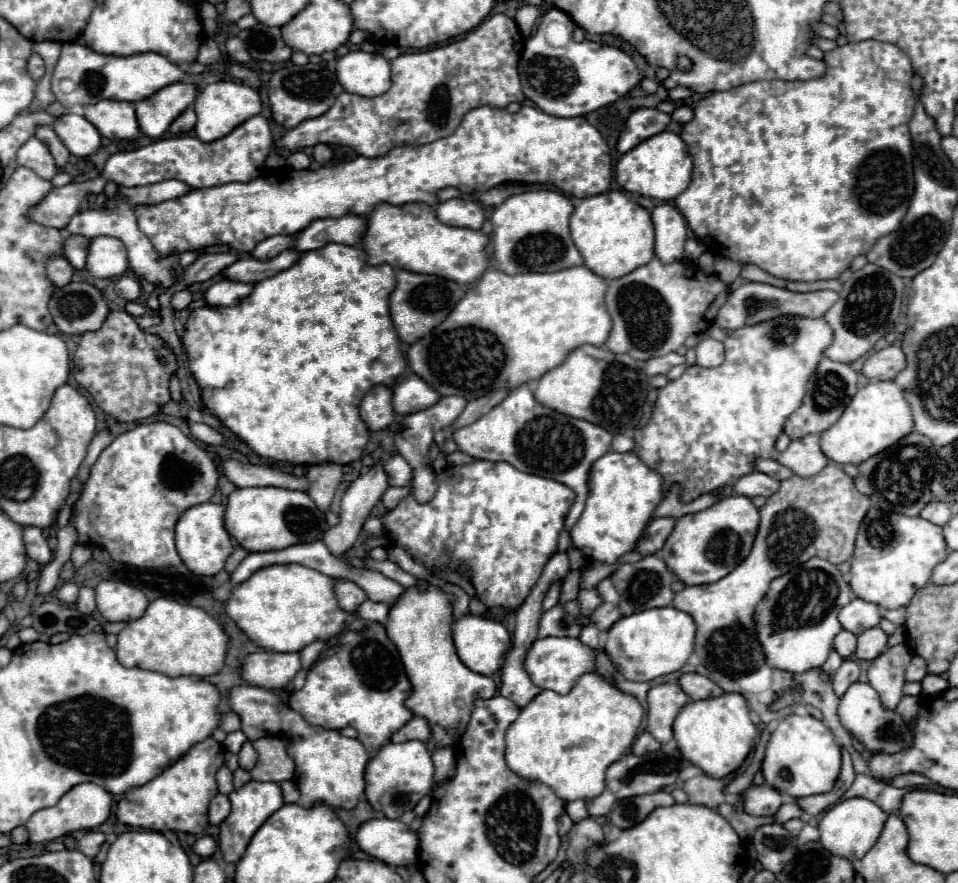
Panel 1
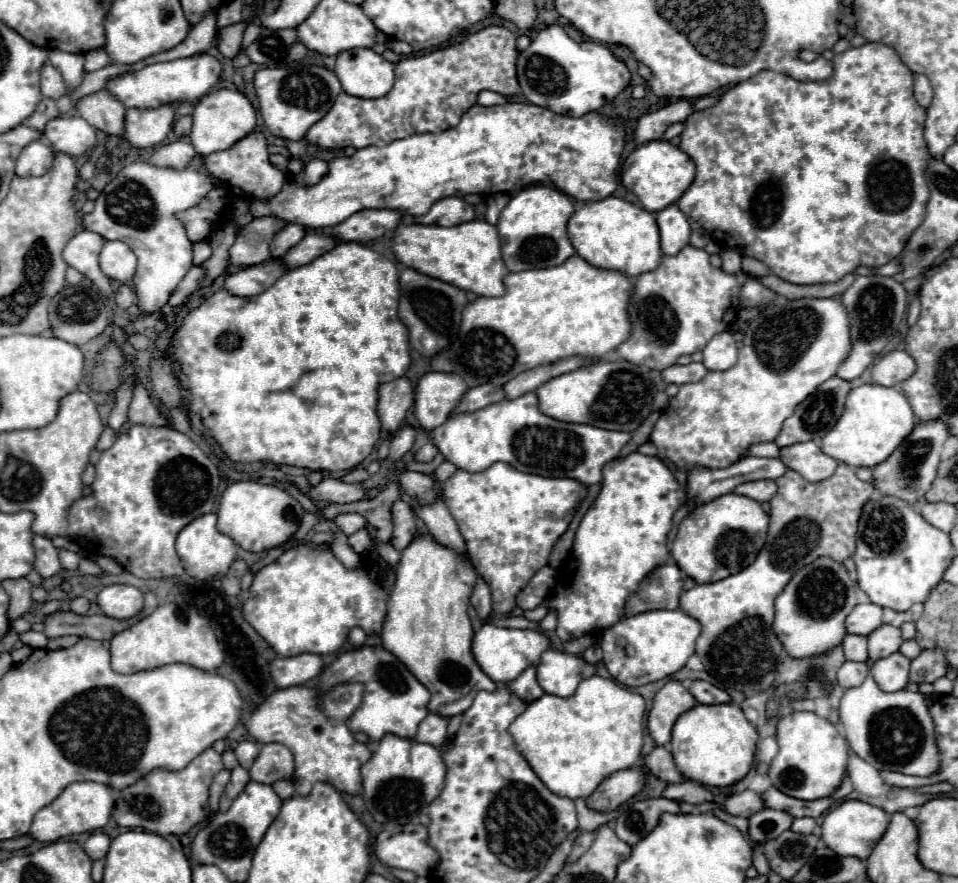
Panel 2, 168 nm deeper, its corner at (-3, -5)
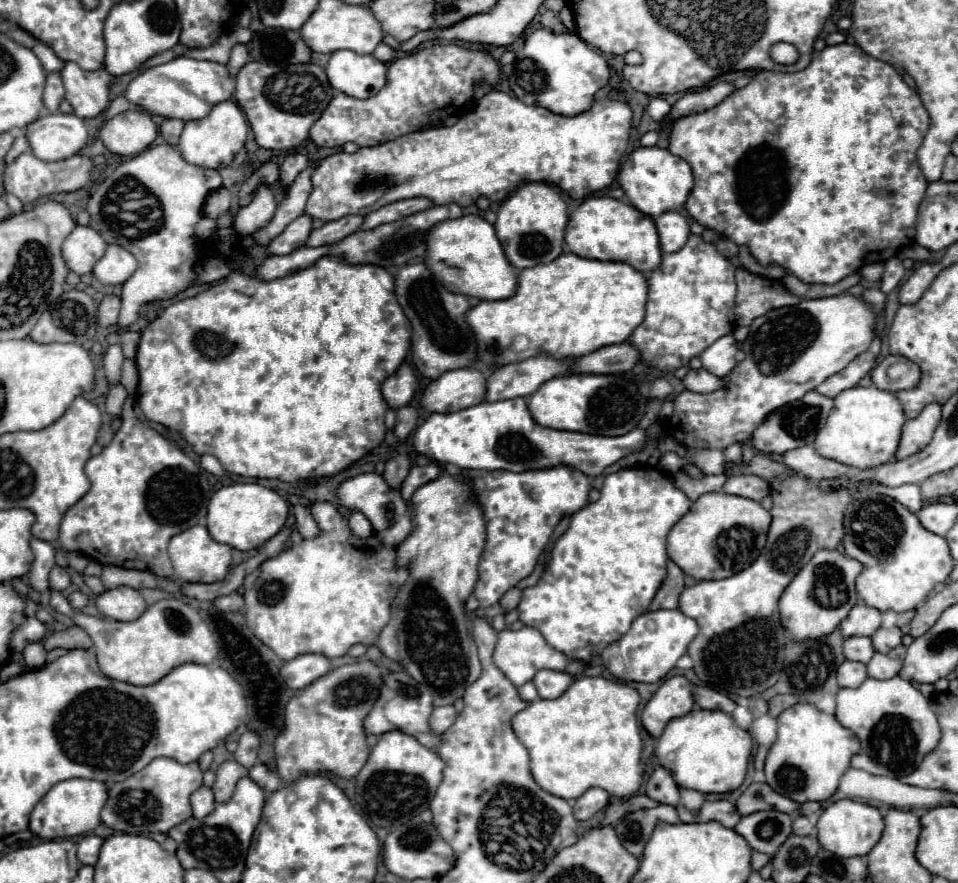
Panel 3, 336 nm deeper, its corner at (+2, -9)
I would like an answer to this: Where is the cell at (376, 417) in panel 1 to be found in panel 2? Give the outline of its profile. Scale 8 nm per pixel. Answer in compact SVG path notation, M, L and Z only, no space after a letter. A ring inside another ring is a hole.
M408 378L386 382L378 388L378 418L384 430L394 432L402 426L414 404L414 392Z

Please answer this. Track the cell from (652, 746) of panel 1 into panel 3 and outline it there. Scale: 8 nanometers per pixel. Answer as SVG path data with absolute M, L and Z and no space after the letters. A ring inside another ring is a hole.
M657 766L655 772L649 776L647 796L657 800L659 804L677 806L679 804L679 786L675 784L675 780L671 778L671 774L665 768Z

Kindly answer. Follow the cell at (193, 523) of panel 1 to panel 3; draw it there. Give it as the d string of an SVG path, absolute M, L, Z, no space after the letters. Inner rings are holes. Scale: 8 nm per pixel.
M193 526L193 528L173 536L169 542L169 556L173 562L175 578L179 578L183 582L205 582L205 584L219 582L227 576L227 572L231 568L231 548L227 544L219 544L219 542L211 540L205 526Z

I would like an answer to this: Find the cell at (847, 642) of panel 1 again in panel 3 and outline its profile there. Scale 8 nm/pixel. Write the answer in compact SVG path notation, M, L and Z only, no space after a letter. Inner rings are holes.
M851 636L851 638L845 638L843 642L843 656L847 660L857 660L867 664L873 654L875 654L873 642L867 636Z

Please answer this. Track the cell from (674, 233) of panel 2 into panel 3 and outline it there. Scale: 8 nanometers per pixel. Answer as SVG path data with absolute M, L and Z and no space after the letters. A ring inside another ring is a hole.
M663 212L655 218L655 226L659 230L659 244L663 252L677 252L689 238L689 222L679 212Z

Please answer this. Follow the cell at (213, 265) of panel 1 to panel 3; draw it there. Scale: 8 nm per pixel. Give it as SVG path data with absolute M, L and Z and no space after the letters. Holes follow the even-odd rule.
M311 170L299 174L299 180L295 180L295 184L289 188L287 196L277 206L277 212L275 212L275 218L271 220L271 224L267 224L267 228L259 228L257 232L253 232L257 244L261 244L261 246L269 244L275 236L279 236L279 232L283 232L283 228L291 220L301 216L305 212L309 194L311 194Z

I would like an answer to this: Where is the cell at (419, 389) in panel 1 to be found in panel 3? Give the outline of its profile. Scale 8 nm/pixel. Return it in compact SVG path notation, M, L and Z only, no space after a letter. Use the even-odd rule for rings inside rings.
M459 368L433 380L423 392L421 406L431 412L459 412L485 400L485 374L477 368Z

